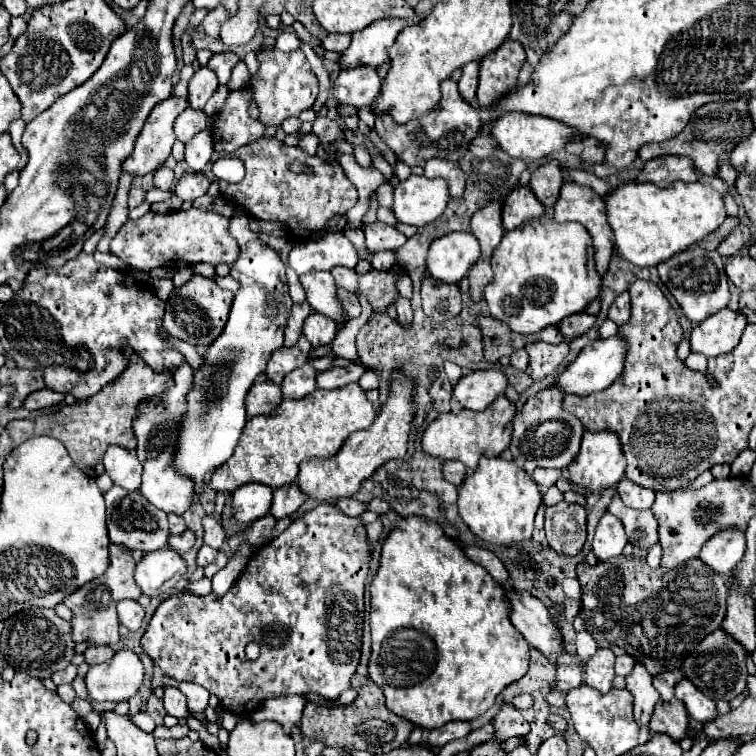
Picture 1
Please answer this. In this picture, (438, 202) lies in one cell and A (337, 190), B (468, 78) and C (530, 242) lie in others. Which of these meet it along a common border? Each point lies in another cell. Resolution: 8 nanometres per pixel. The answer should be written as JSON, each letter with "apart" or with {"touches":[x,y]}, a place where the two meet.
{"A":"apart","B":"apart","C":"apart"}

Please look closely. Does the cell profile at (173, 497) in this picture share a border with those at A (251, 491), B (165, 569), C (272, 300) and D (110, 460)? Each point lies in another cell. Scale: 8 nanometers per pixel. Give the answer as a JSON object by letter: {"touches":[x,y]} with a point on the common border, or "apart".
{"A":"apart","B":"apart","C":{"touches":[176,438]},"D":{"touches":[141,466]}}

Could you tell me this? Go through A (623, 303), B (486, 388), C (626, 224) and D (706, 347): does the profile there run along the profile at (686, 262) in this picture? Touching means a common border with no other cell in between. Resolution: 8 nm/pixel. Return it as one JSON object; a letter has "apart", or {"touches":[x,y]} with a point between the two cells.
{"A":"apart","B":"apart","C":{"touches":[673,255]},"D":{"touches":[712,314]}}

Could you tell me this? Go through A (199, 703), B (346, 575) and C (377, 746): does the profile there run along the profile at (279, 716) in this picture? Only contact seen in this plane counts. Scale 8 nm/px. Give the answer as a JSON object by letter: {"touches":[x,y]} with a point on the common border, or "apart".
{"A":"apart","B":{"touches":[272,698]},"C":{"touches":[303,713]}}

